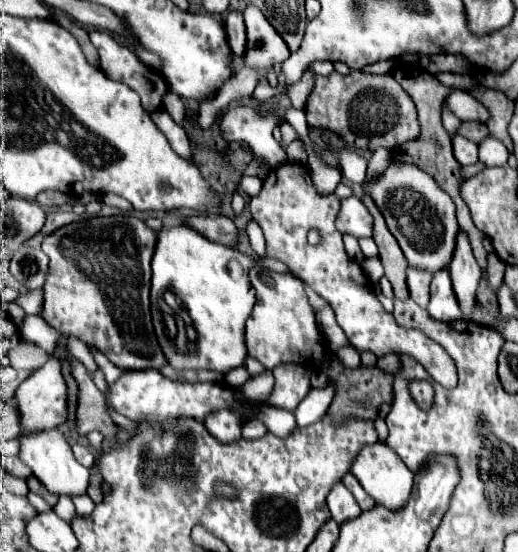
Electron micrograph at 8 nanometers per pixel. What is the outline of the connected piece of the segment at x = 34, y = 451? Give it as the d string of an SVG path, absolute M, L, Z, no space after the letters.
M53 427L53 429L43 429L39 433L21 433L19 435L19 459L31 469L31 473L51 491L57 495L77 495L85 493L89 485L89 469L77 463L73 457L73 451L63 437L63 433Z

